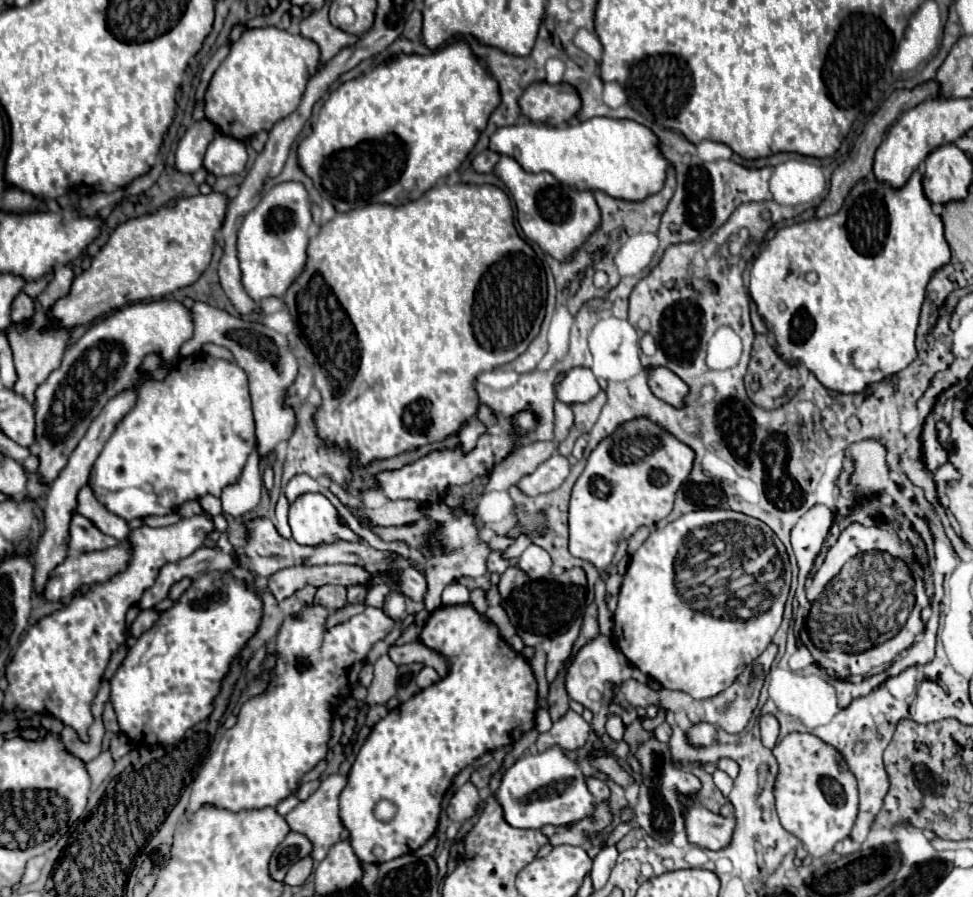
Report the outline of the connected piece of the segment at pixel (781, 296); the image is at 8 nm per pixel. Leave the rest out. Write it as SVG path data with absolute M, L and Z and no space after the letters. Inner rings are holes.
M915 172L909 178L909 182L905 184L905 188L901 188L901 190L893 190L887 184L877 182L873 178L873 174L869 174L865 180L861 180L861 184L857 184L849 192L849 196L845 198L843 208L837 214L827 216L827 218L819 218L819 220L813 218L813 220L807 220L807 222L801 222L801 224L791 224L791 226L781 228L775 234L775 238L769 242L767 250L761 252L755 258L755 262L751 264L749 296L755 302L759 316L765 320L765 324L773 332L773 338L775 338L773 350L777 352L777 356L783 362L803 364L811 374L815 374L815 378L827 390L833 390L833 392L839 392L839 394L857 394L857 392L863 392L867 386L881 382L885 378L885 372L881 372L881 370L887 370L887 376L891 376L891 374L903 370L905 366L909 366L917 358L917 348L915 348L917 332L915 330L919 326L919 314L921 314L921 306L923 306L923 300L925 300L925 290L927 290L927 284L931 282L931 278L937 274L937 270L941 270L943 266L949 264L949 256L951 256L951 252L949 252L949 246L943 238L943 222L937 214L933 214L931 204L923 194L921 174ZM809 274L817 274L817 280L813 284L807 280Z

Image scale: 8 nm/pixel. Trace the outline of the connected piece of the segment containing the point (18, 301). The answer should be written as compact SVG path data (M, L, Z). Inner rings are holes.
M21 292L11 304L11 320L21 322L21 320L29 320L31 316L33 316L33 298Z

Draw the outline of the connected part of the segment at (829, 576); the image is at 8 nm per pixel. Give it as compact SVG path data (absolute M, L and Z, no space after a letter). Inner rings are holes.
M853 522L841 532L837 544L827 552L823 566L817 570L813 578L813 586L807 590L809 596L813 594L818 598L819 594L825 590L825 586L833 580L833 576L839 574L839 570L849 558L861 552L871 552L871 550L883 550L895 558L905 558L903 540L899 534L883 536L877 526L863 526L859 522Z

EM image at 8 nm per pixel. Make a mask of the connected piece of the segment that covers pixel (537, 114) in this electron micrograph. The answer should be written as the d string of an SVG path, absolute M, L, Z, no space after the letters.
M531 84L519 98L521 114L531 122L541 122L547 126L561 126L577 114L581 100L569 84Z

